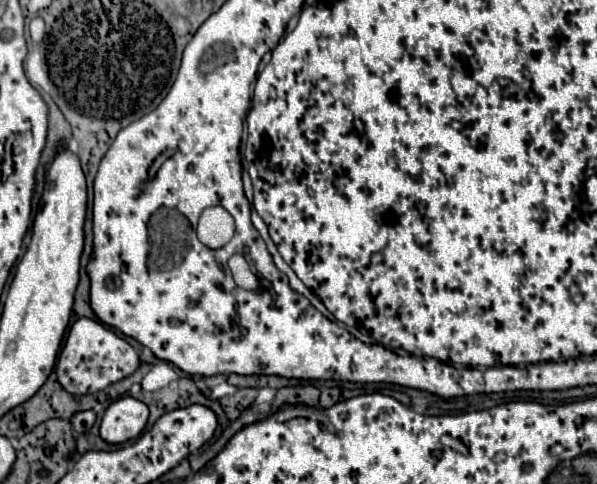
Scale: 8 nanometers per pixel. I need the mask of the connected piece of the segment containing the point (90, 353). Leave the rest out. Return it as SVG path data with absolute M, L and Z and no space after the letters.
M82 317L68 331L66 343L56 361L56 375L64 391L72 395L88 395L126 379L140 365L142 361L128 341L118 337L114 331L106 329L102 323Z

